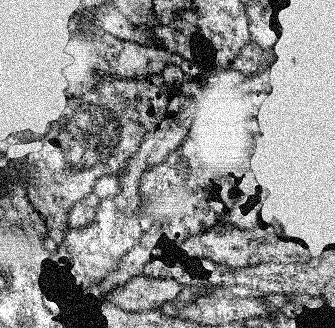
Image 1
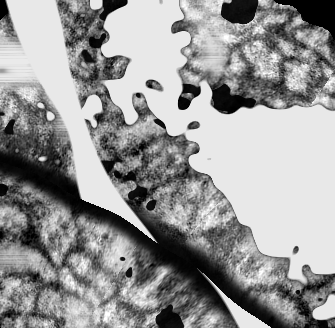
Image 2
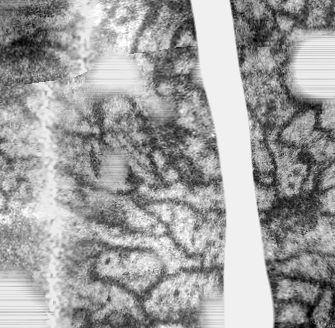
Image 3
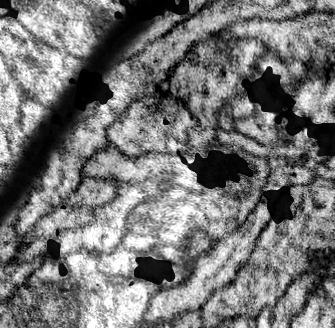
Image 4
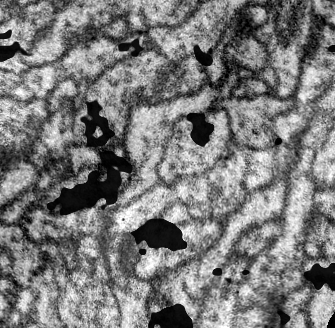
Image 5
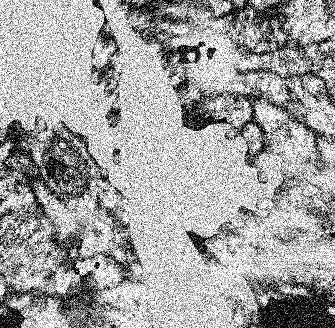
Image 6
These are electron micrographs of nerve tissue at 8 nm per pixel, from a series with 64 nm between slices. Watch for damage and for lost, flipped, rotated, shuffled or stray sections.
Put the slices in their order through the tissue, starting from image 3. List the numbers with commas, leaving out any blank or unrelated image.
3, 2, 5, 4, 6, 1

